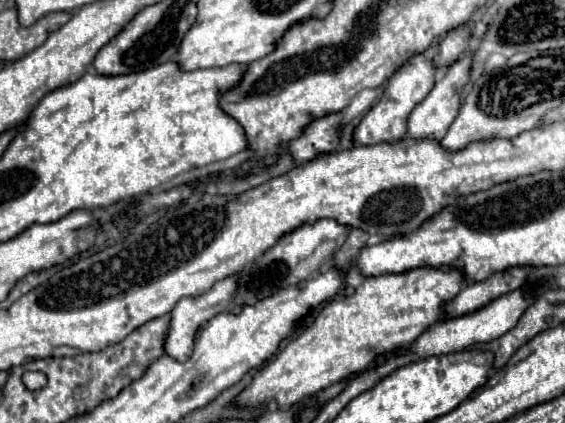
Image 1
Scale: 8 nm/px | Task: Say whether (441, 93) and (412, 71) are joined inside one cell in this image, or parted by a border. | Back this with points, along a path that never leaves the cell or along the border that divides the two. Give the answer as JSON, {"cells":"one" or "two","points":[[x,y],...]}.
{"cells":"two","points":[[406,136],[406,124],[412,110],[424,100],[428,92],[432,91],[435,79],[439,78],[439,74]]}

